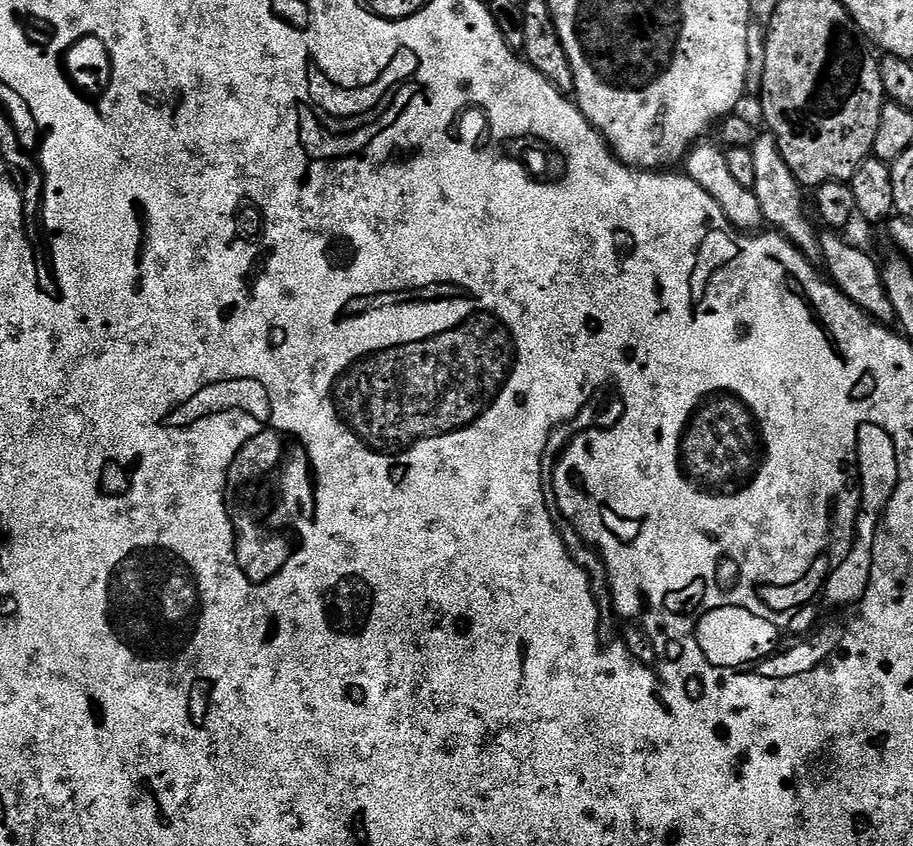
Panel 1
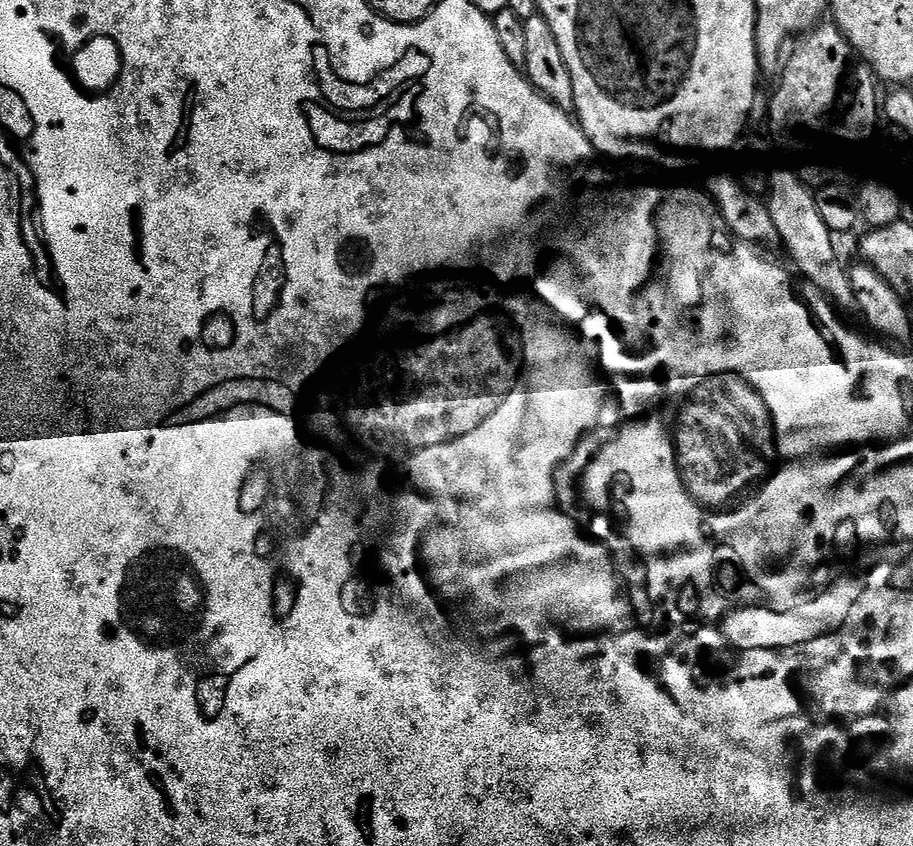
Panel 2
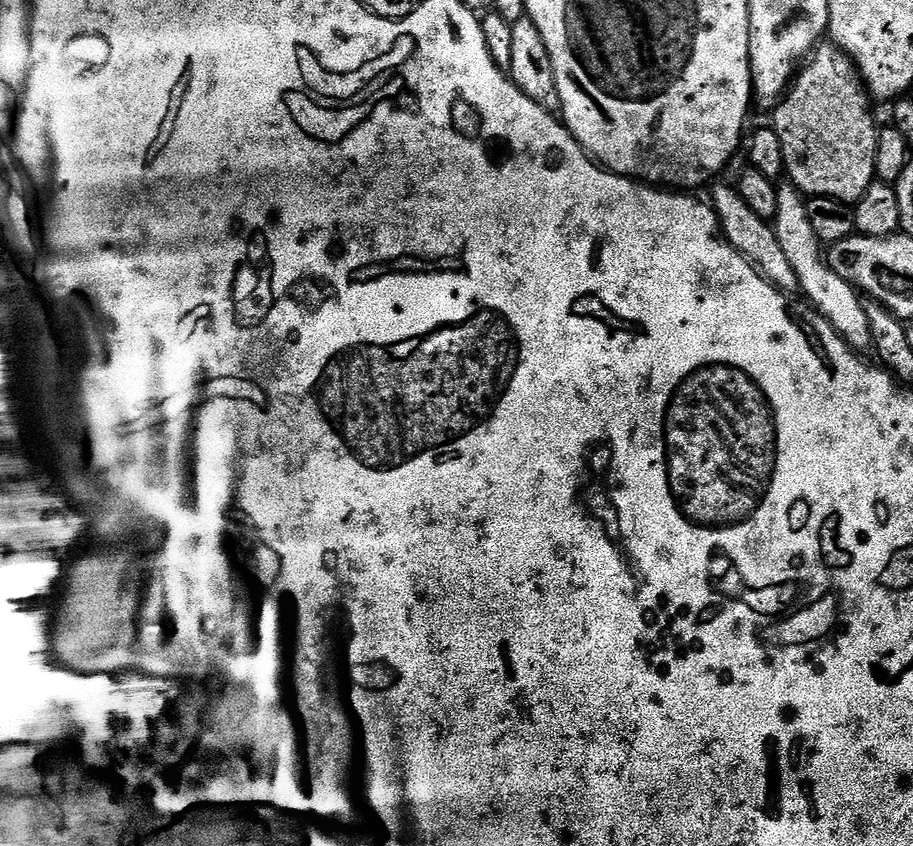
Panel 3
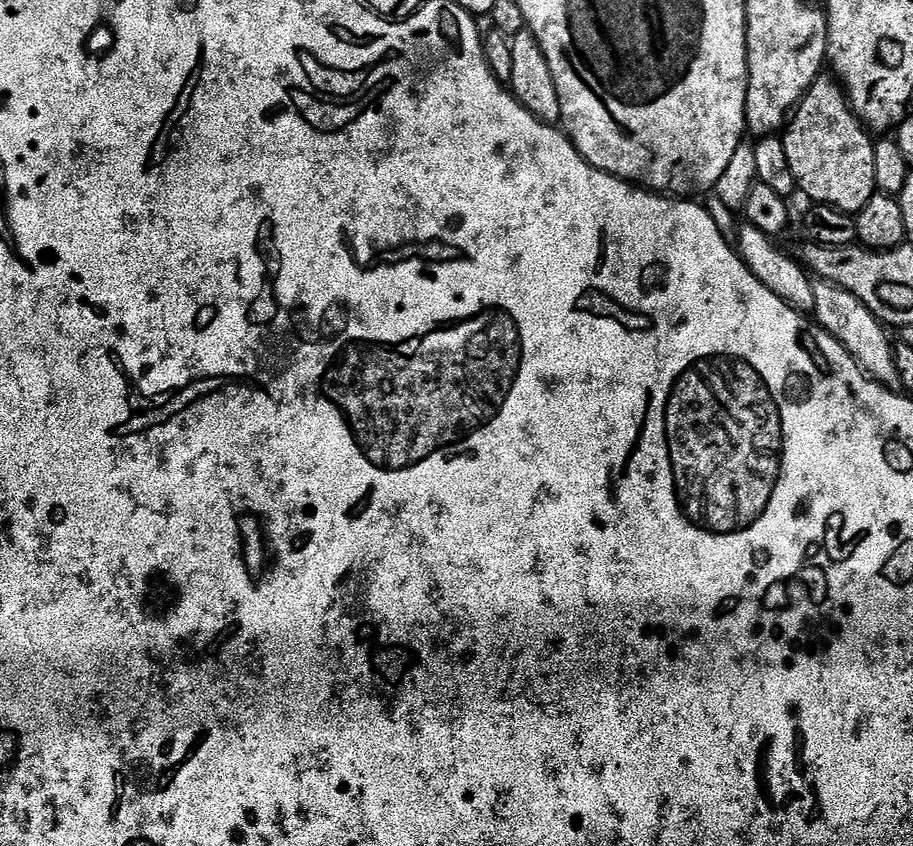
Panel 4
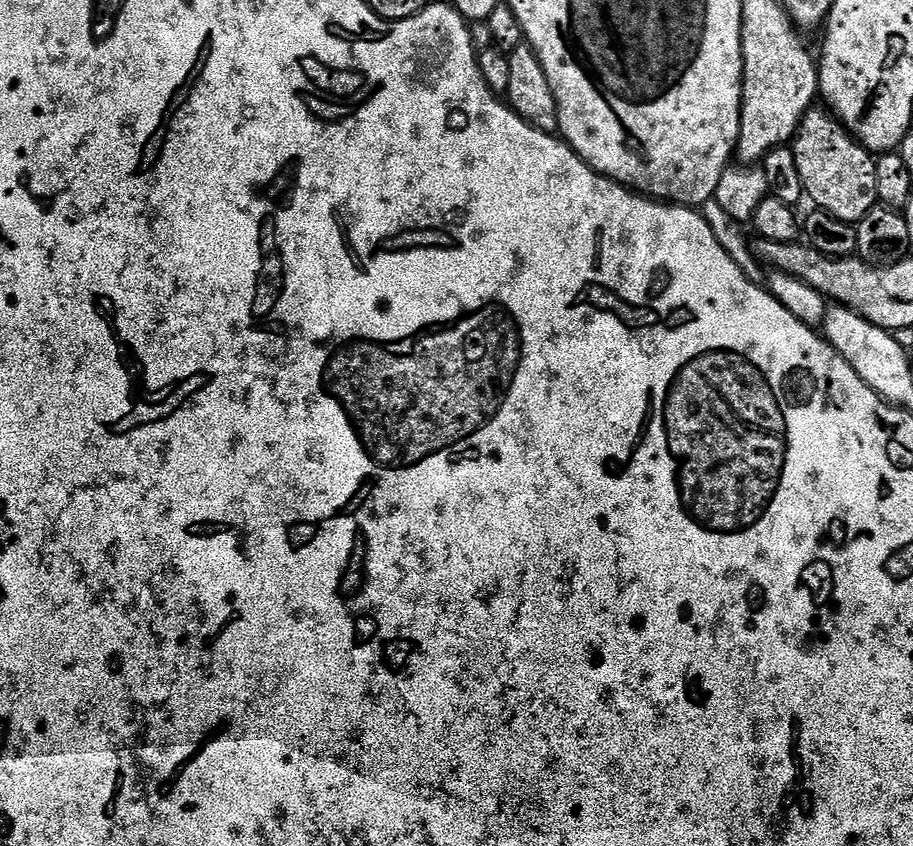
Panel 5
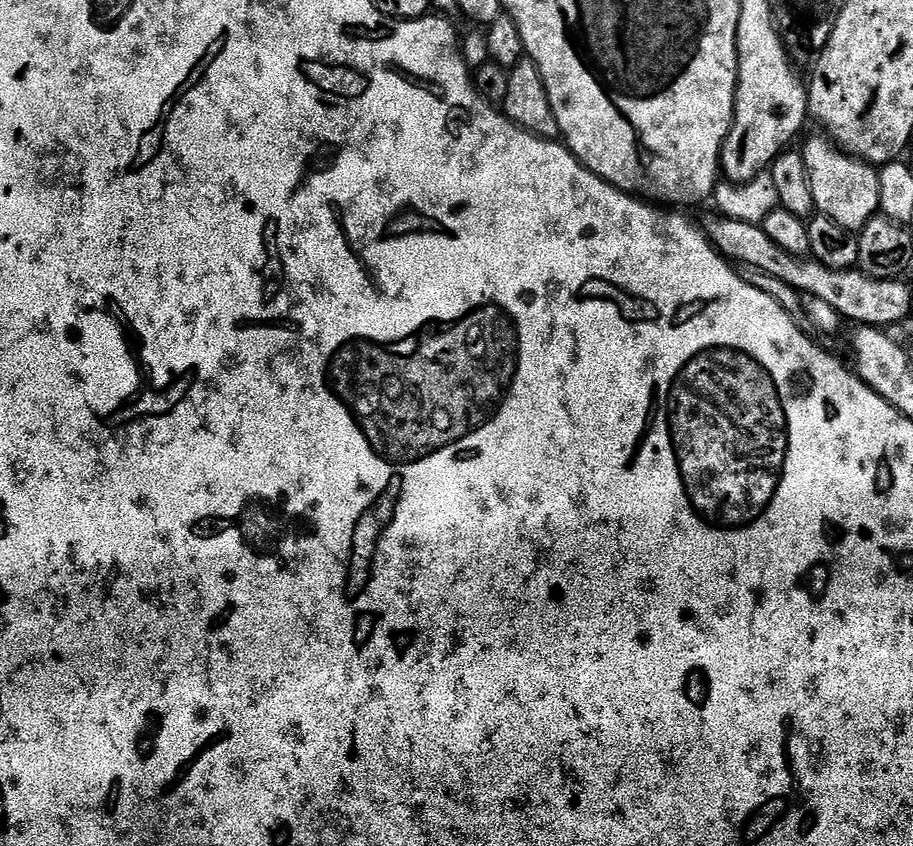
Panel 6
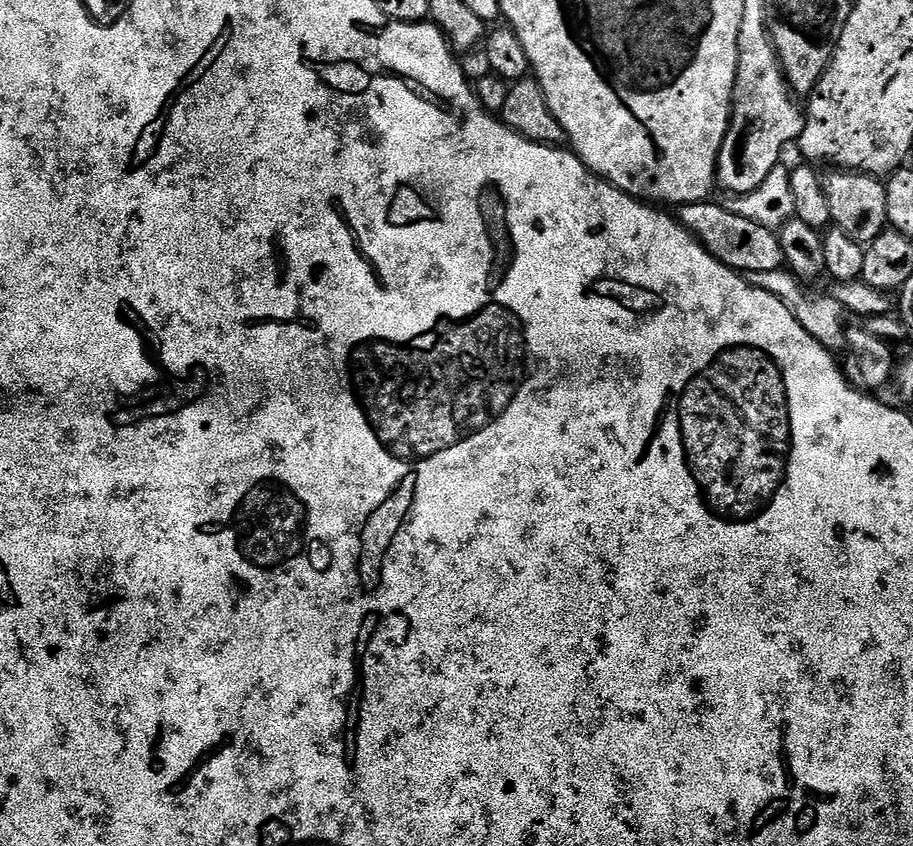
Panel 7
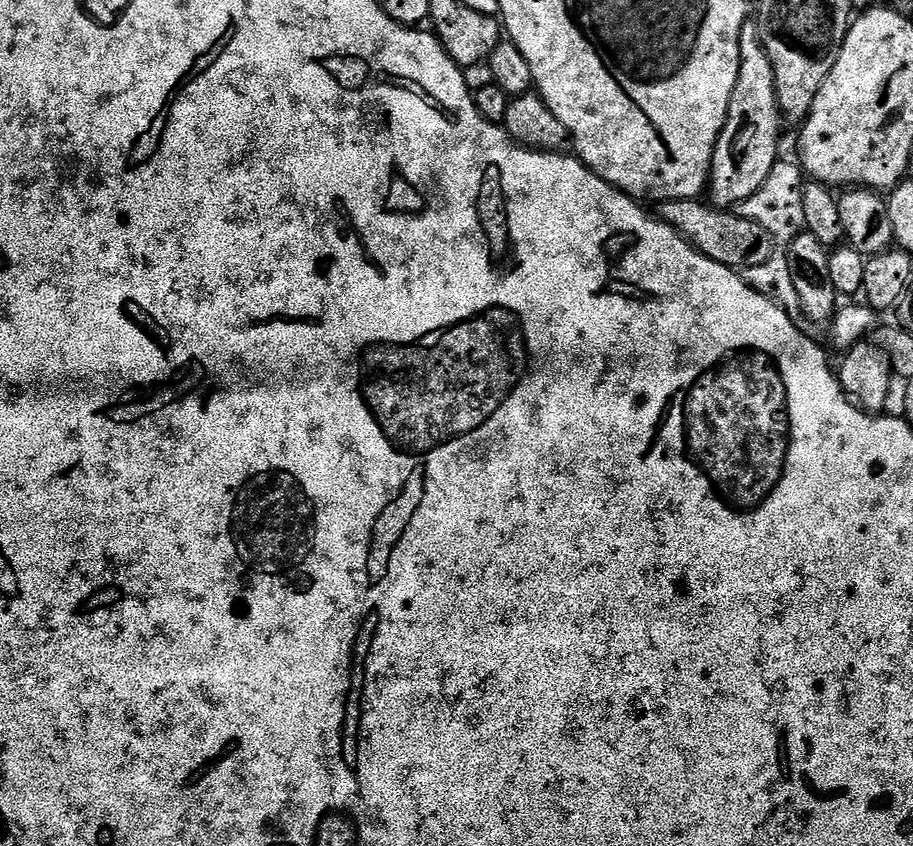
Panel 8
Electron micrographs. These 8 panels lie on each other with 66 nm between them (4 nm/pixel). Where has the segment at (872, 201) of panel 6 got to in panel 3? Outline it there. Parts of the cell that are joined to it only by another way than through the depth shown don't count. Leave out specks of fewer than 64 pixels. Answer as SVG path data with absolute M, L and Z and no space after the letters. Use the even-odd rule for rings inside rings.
M817 47L807 63L797 71L784 94L784 99L771 113L771 123L782 142L784 171L793 188L808 198L825 196L855 206L876 180L876 155L880 133L878 124L872 121L873 105L870 103L864 79L860 76L860 69L840 48L824 47Z

